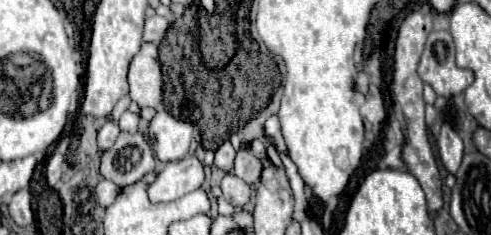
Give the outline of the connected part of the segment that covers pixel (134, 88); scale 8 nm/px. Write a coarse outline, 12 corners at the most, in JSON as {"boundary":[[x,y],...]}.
{"boundary":[[155,44],[129,66],[129,98],[159,108],[163,78]]}

